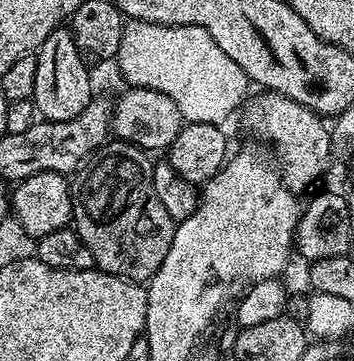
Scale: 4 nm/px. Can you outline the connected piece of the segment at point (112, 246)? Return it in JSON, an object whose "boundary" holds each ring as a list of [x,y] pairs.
{"boundary":[[[107,140],[105,145],[78,166],[70,187],[70,195],[74,199],[72,227],[80,235],[80,239],[84,239],[88,251],[92,251],[95,266],[101,272],[139,283],[149,282],[160,263],[164,263],[164,255],[168,255],[168,247],[172,247],[176,224],[168,211],[164,211],[164,203],[160,203],[156,196],[154,165],[146,157],[149,157],[147,150],[131,145],[129,141]]]}

